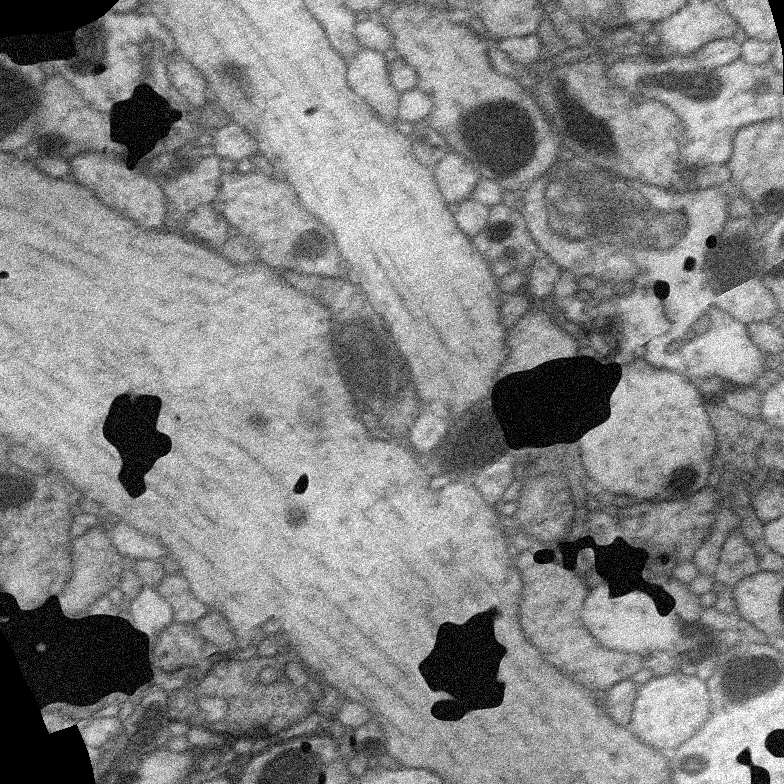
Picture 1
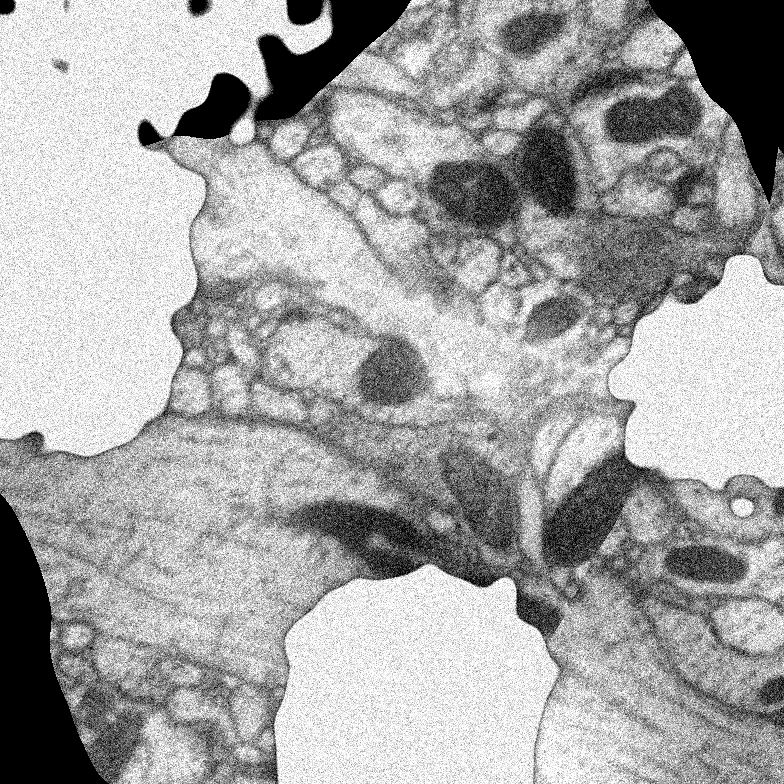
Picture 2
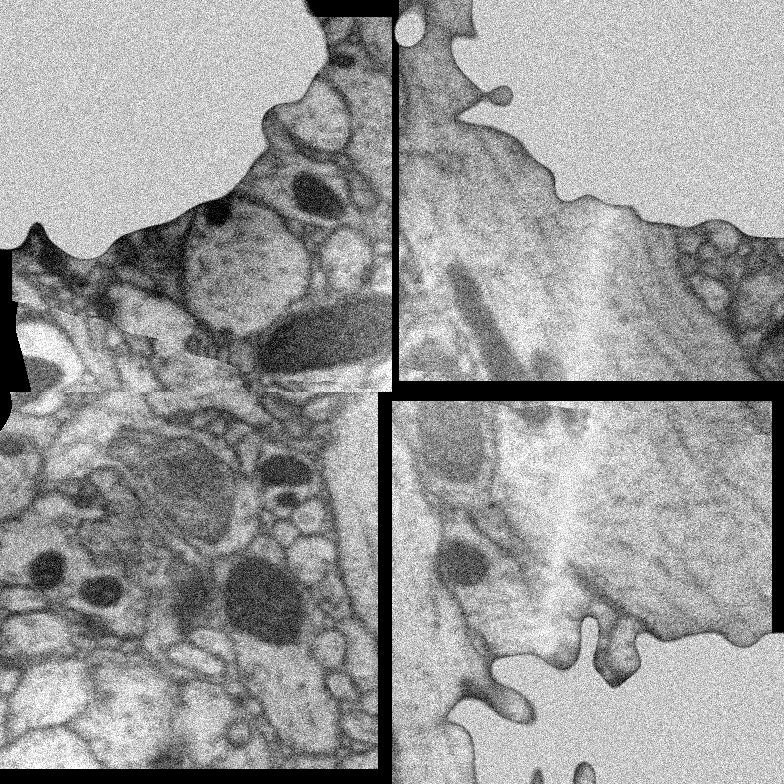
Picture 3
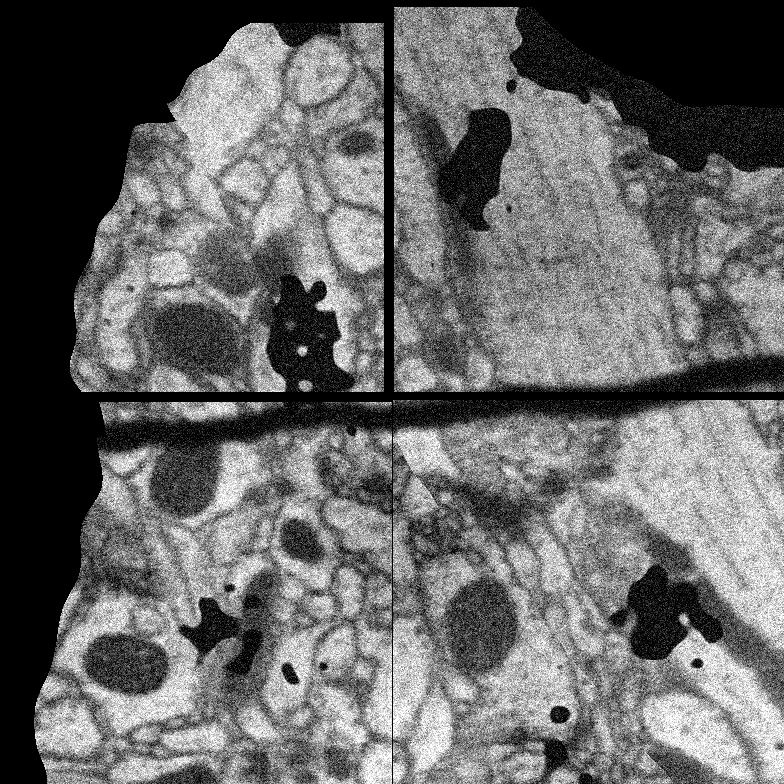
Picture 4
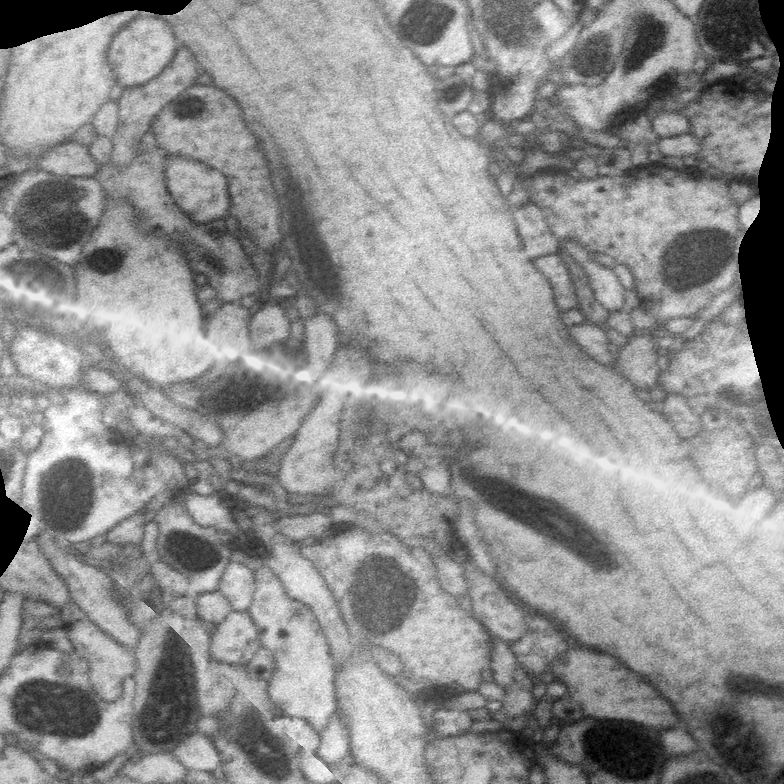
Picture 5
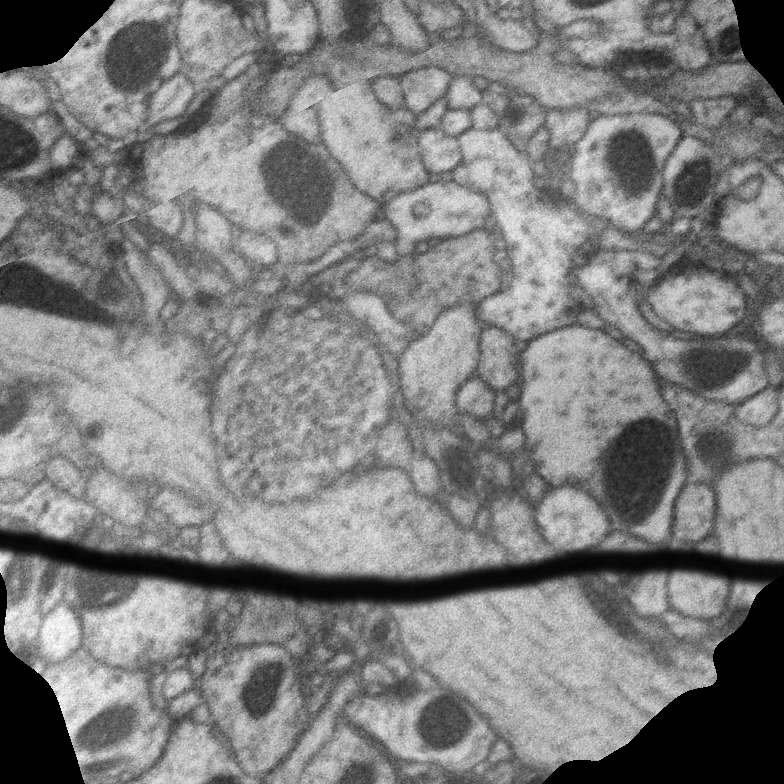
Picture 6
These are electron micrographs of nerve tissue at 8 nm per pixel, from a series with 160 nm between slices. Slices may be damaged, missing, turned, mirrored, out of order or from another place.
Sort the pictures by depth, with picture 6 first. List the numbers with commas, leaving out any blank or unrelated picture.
6, 4, 5, 2, 3, 1

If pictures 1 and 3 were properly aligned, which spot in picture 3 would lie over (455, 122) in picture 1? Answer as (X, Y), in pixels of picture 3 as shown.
(296, 616)

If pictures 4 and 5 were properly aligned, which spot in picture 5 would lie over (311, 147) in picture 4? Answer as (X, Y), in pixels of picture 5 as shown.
(140, 122)

